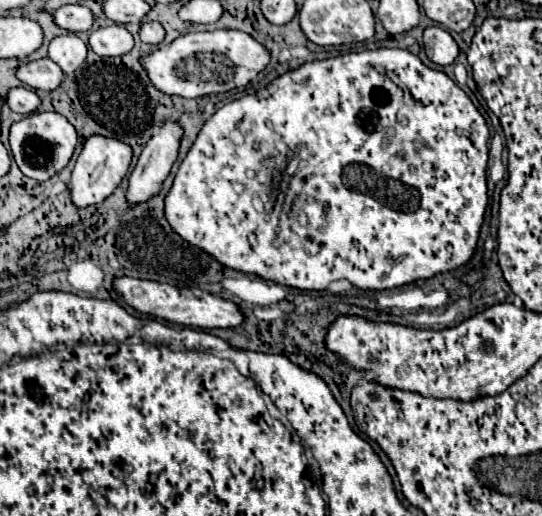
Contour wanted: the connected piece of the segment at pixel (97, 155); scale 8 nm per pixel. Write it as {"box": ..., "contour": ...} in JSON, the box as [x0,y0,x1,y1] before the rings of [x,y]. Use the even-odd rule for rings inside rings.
{"box":[70,136,132,208],"contour":[[[88,136],[88,140],[84,142],[84,148],[76,160],[76,166],[72,170],[70,190],[72,190],[74,204],[84,208],[84,206],[106,200],[116,190],[116,186],[122,182],[122,178],[126,176],[130,162],[132,162],[130,144],[124,144],[122,140],[106,138],[106,136]]]}

